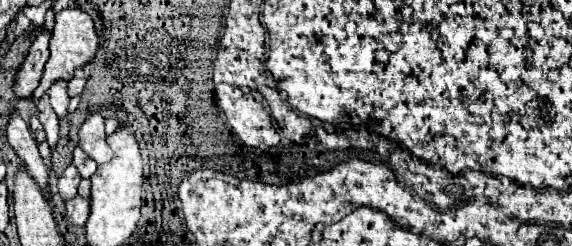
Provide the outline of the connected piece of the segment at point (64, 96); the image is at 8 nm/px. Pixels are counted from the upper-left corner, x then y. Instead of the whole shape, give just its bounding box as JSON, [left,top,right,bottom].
[48,80,70,118]

